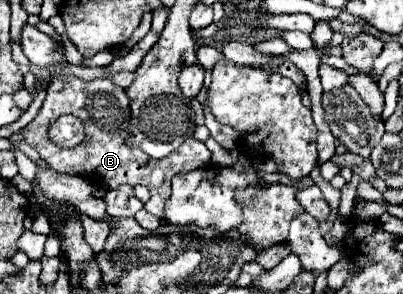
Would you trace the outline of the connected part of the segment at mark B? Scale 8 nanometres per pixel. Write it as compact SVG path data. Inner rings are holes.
M56 62L46 66L46 70L52 74L52 82L46 90L44 104L38 112L38 116L26 126L24 140L38 150L38 154L48 162L48 166L56 172L64 174L86 174L94 182L116 188L120 184L142 184L150 190L152 198L148 204L144 204L144 210L154 214L156 218L164 216L164 202L170 196L170 180L178 172L188 172L202 168L210 160L210 152L204 146L204 142L198 142L196 138L184 140L172 156L166 156L162 160L154 160L142 150L132 150L124 144L128 136L128 96L122 88L112 84L110 80L92 80L84 82L72 74L68 74L68 62ZM62 114L74 114L80 120L84 120L86 128L86 142L78 144L72 150L58 150L46 136L48 124L52 124Z

